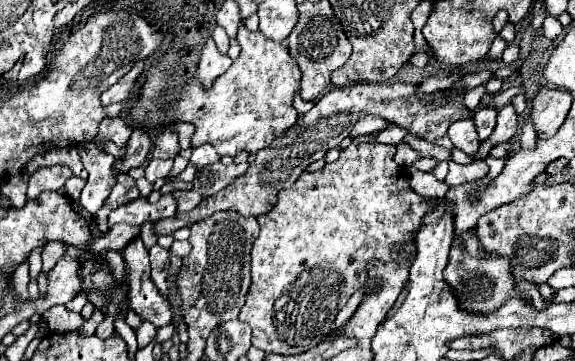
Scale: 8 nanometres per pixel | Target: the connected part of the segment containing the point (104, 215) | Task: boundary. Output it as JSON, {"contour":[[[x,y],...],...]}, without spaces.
{"contour":[[[118,174],[116,176],[116,184],[112,188],[112,194],[108,196],[108,200],[104,202],[104,206],[98,210],[96,218],[98,218],[98,230],[104,234],[108,232],[108,214],[118,208],[120,204],[126,204],[126,202],[132,202],[140,196],[138,188],[136,188],[136,182],[132,176],[128,174]]]}

